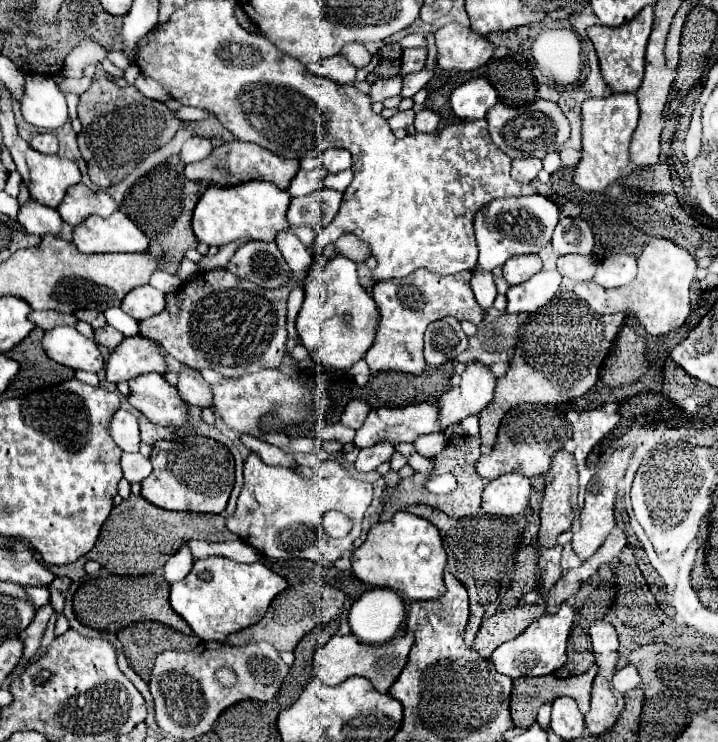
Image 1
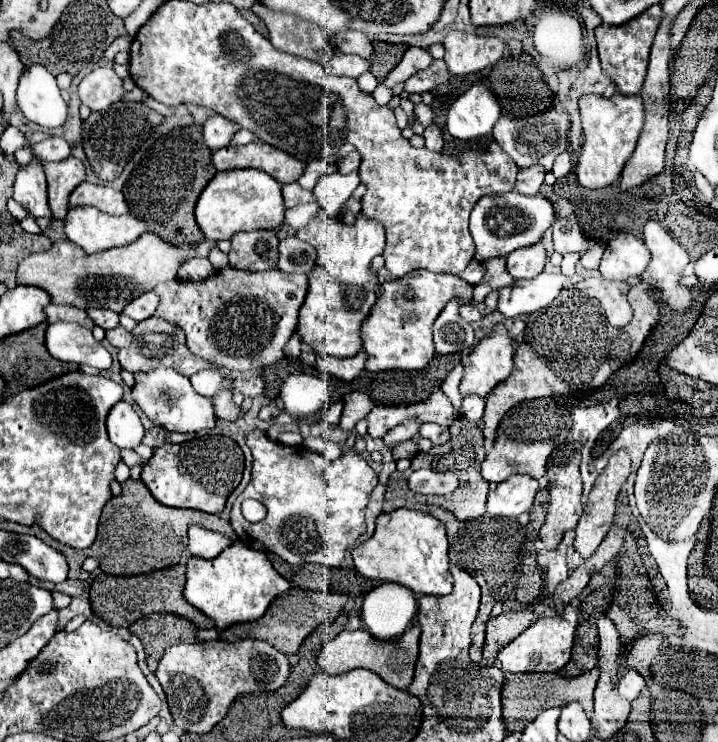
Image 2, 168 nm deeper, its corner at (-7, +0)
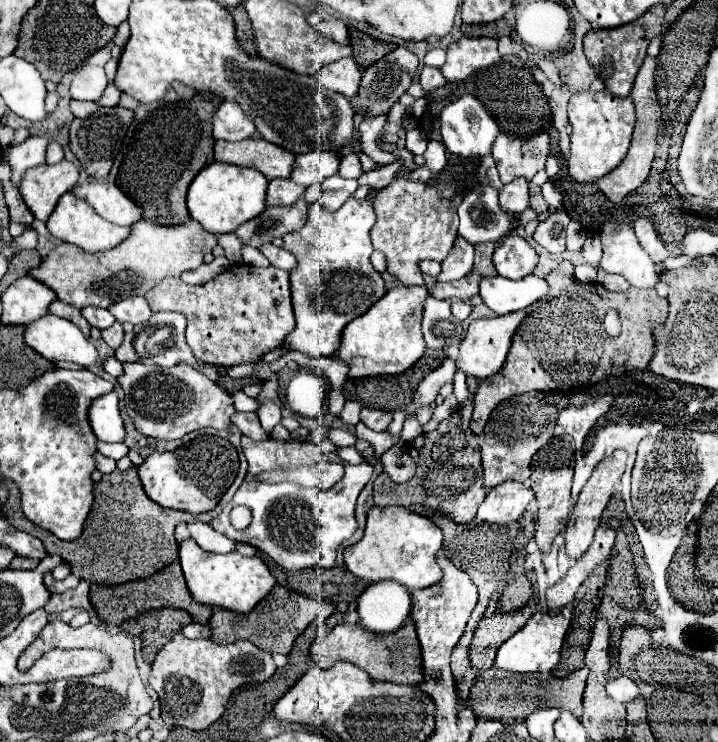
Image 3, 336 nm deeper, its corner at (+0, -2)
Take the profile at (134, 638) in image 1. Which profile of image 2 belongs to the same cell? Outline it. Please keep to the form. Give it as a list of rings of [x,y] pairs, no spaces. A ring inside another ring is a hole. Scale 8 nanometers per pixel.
[[[159,612],[159,614],[149,614],[137,622],[133,622],[129,626],[129,630],[139,636],[139,640],[145,646],[147,652],[147,664],[149,668],[155,672],[157,664],[163,656],[163,652],[177,642],[197,642],[197,628],[177,616],[177,614],[167,614],[167,612]]]

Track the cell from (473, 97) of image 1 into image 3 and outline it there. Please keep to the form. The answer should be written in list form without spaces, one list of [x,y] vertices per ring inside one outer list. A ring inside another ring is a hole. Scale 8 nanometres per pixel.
[[[464,94],[462,98],[458,98],[456,102],[448,104],[442,112],[440,112],[440,132],[442,132],[442,140],[444,140],[444,146],[452,152],[452,154],[458,154],[458,156],[478,156],[482,160],[480,164],[480,174],[478,174],[478,180],[480,184],[486,184],[486,186],[494,186],[494,188],[500,188],[502,182],[498,178],[498,170],[496,170],[496,164],[492,160],[492,154],[490,154],[490,146],[494,142],[494,138],[498,136],[500,128],[498,124],[494,122],[494,118],[490,116],[490,112],[484,108],[484,104],[470,96],[470,94]]]

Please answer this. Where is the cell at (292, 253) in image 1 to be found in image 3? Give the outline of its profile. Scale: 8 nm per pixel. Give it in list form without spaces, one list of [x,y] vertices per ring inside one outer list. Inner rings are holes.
[[[274,244],[262,246],[260,252],[270,260],[270,264],[272,264],[274,268],[280,268],[280,270],[288,270],[288,272],[290,272],[290,270],[294,270],[294,268],[298,266],[296,258],[294,258],[288,250],[278,248],[278,246],[274,246]]]

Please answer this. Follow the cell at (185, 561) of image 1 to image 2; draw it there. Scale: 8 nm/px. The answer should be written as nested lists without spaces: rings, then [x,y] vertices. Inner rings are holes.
[[[195,524],[189,528],[187,550],[191,556],[215,558],[231,544],[235,544],[235,540],[231,540],[229,536],[223,536],[219,532],[213,532],[213,530],[207,530],[203,526],[195,526]]]

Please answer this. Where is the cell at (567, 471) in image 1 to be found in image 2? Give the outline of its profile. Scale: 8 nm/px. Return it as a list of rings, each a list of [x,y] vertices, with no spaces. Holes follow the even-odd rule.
[[[563,442],[561,446],[557,446],[549,460],[547,460],[547,490],[549,490],[549,506],[547,506],[547,518],[545,524],[539,530],[539,536],[545,544],[547,550],[555,550],[563,538],[563,534],[567,530],[573,530],[575,524],[579,522],[579,516],[583,512],[581,506],[581,474],[579,474],[579,464],[581,464],[581,448],[575,442]]]

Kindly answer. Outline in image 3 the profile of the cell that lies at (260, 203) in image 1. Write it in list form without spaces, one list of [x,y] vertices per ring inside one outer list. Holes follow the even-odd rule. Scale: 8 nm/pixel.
[[[212,162],[198,174],[188,190],[188,210],[190,216],[210,234],[234,232],[240,224],[260,216],[266,210],[266,190],[268,180],[254,168],[240,168],[232,164]]]

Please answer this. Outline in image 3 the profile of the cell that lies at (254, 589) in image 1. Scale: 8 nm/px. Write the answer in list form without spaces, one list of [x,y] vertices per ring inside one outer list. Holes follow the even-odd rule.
[[[184,540],[180,544],[180,564],[186,586],[196,602],[212,608],[220,606],[240,614],[248,614],[248,610],[252,610],[252,606],[256,606],[256,602],[260,602],[260,598],[264,598],[268,590],[272,590],[272,586],[276,584],[276,578],[270,574],[268,566],[258,556],[246,558],[236,550],[224,556],[216,556],[204,552],[194,540]]]

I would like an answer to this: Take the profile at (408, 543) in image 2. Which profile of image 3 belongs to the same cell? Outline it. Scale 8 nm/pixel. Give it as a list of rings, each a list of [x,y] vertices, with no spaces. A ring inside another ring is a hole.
[[[374,506],[368,512],[364,538],[344,550],[344,560],[348,570],[366,582],[394,580],[412,592],[434,586],[442,580],[442,570],[436,564],[436,552],[440,546],[442,530],[430,518],[408,512],[406,508]]]

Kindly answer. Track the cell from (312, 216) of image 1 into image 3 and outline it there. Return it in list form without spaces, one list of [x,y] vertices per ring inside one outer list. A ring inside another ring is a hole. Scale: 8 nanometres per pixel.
[[[276,178],[268,184],[268,198],[266,200],[268,200],[268,206],[278,204],[276,200],[284,200],[284,206],[292,206],[292,202],[302,198],[304,192],[306,192],[304,186],[298,186],[292,180]]]

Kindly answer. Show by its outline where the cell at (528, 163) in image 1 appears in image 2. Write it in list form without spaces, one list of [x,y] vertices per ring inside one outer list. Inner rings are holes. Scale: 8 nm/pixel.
[[[531,166],[531,168],[519,170],[517,182],[515,182],[515,192],[523,194],[523,196],[535,196],[543,184],[543,176],[545,176],[543,166]]]

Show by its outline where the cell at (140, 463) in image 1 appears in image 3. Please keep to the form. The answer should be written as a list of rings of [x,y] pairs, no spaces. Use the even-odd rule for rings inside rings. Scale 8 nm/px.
[[[98,442],[98,452],[112,458],[112,460],[120,460],[128,454],[128,446],[126,444],[104,444],[104,442]]]

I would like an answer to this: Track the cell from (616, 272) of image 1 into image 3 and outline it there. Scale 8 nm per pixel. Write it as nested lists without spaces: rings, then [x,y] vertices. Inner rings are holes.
[[[606,222],[602,226],[600,238],[602,238],[602,248],[604,248],[604,254],[602,254],[602,260],[600,260],[602,270],[624,276],[636,288],[654,288],[656,286],[658,280],[656,280],[656,274],[654,274],[654,262],[650,260],[648,252],[640,246],[634,230],[628,224]]]

